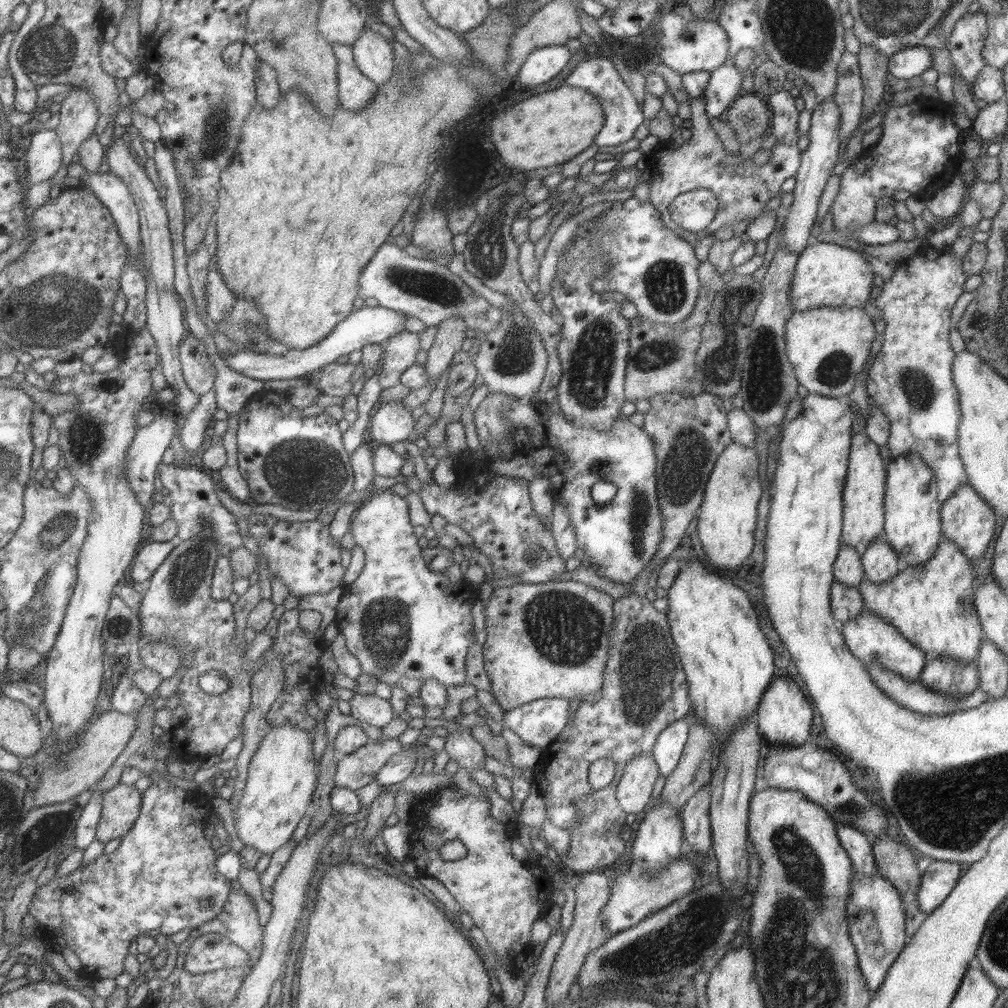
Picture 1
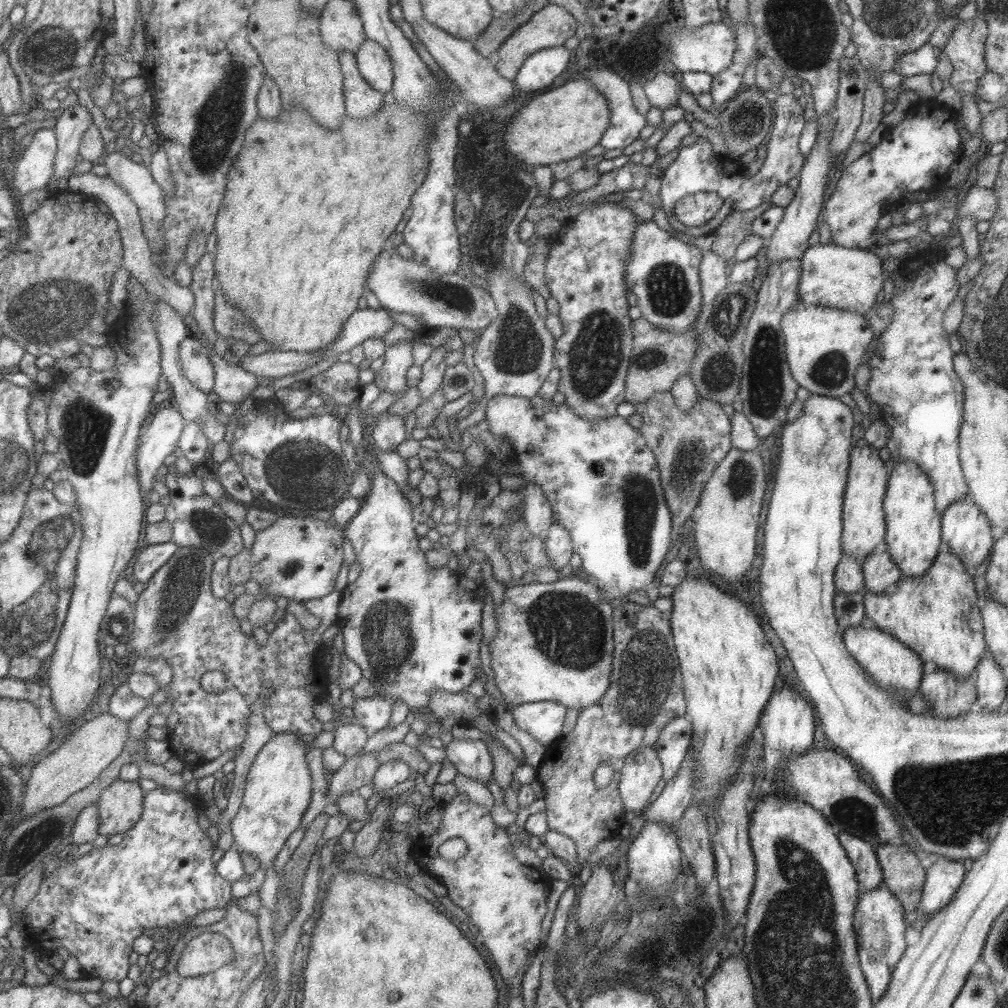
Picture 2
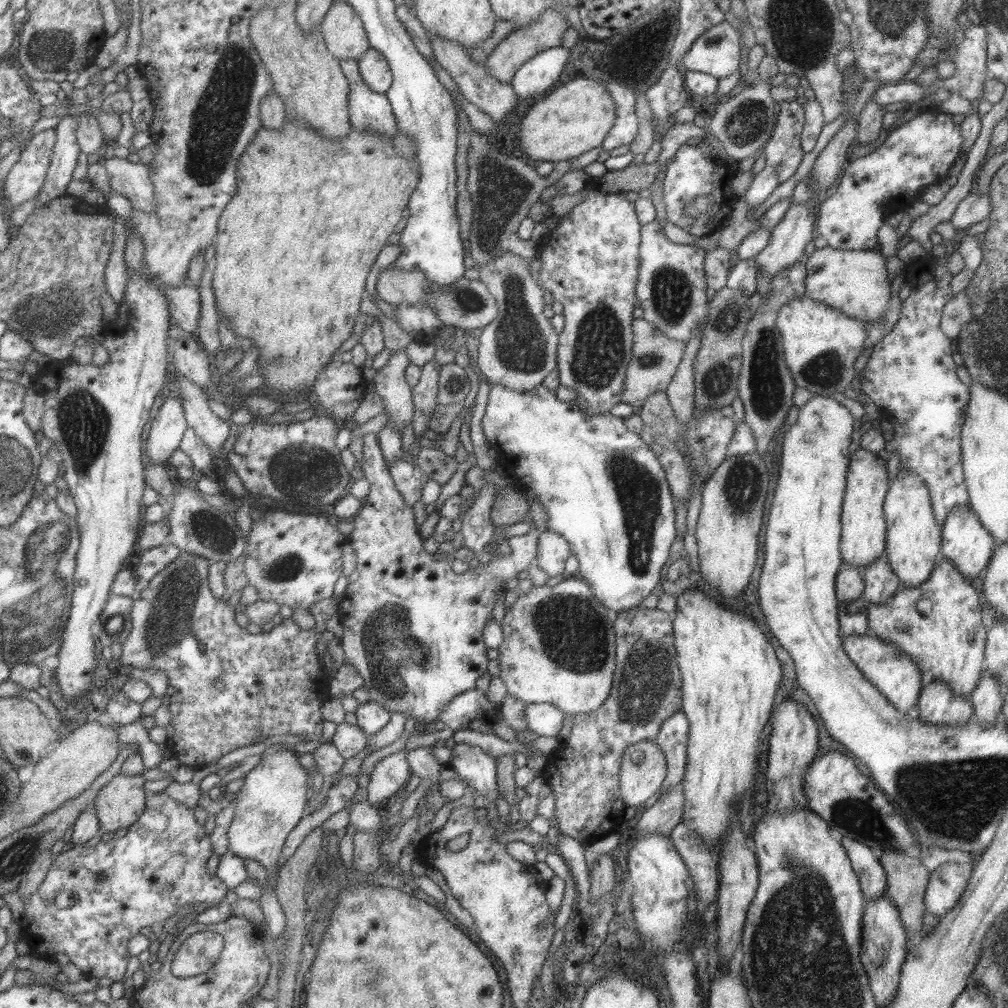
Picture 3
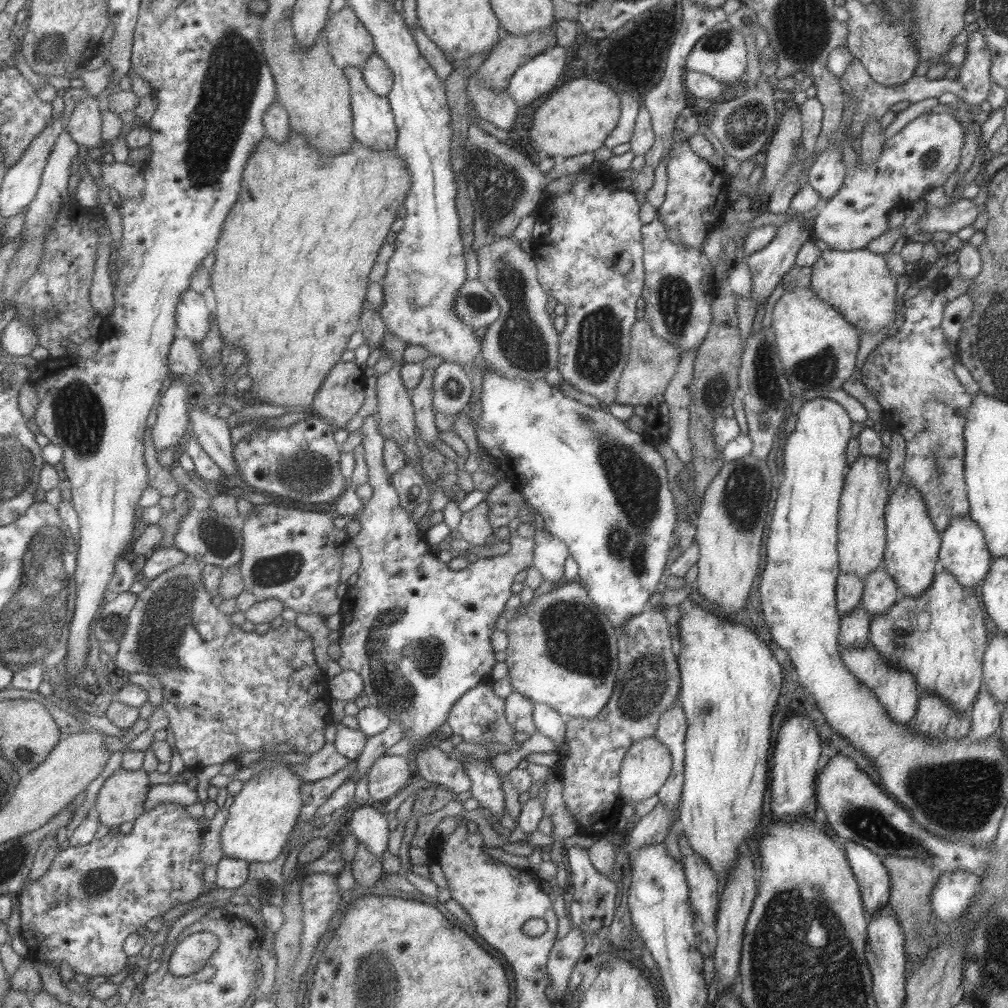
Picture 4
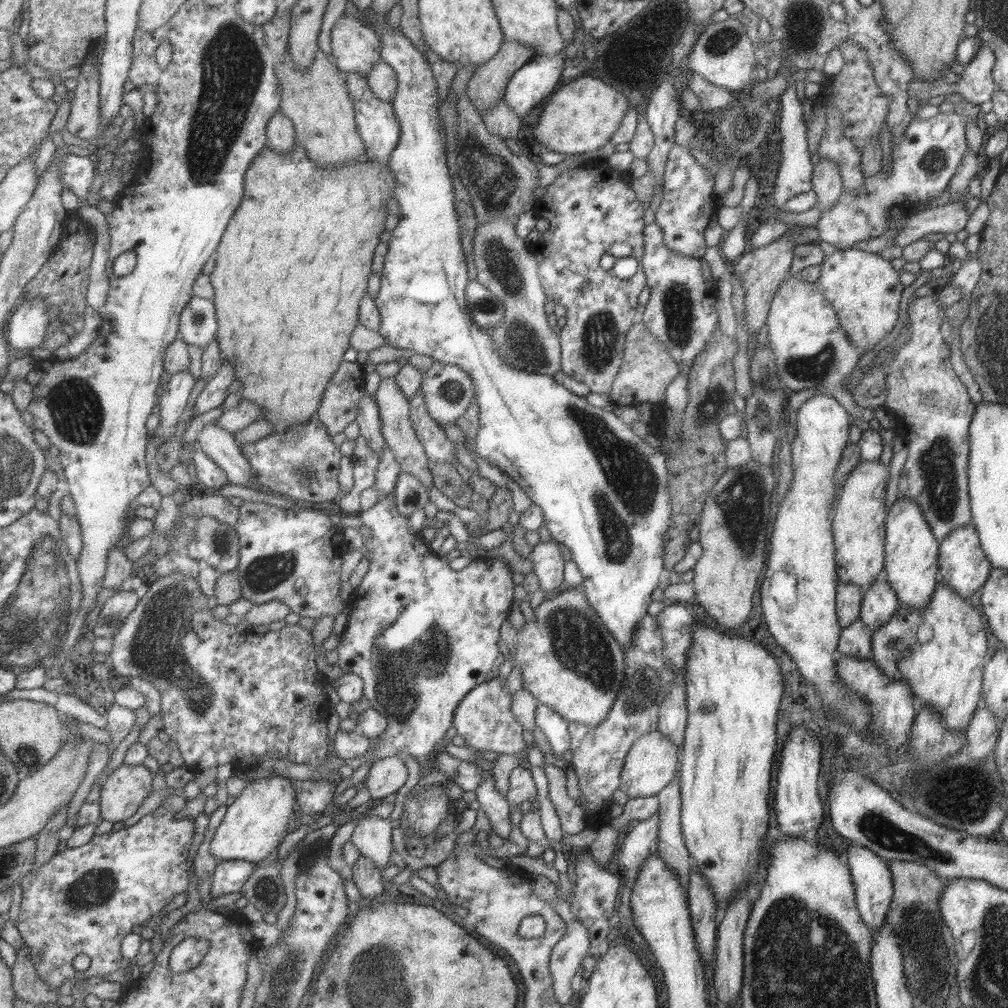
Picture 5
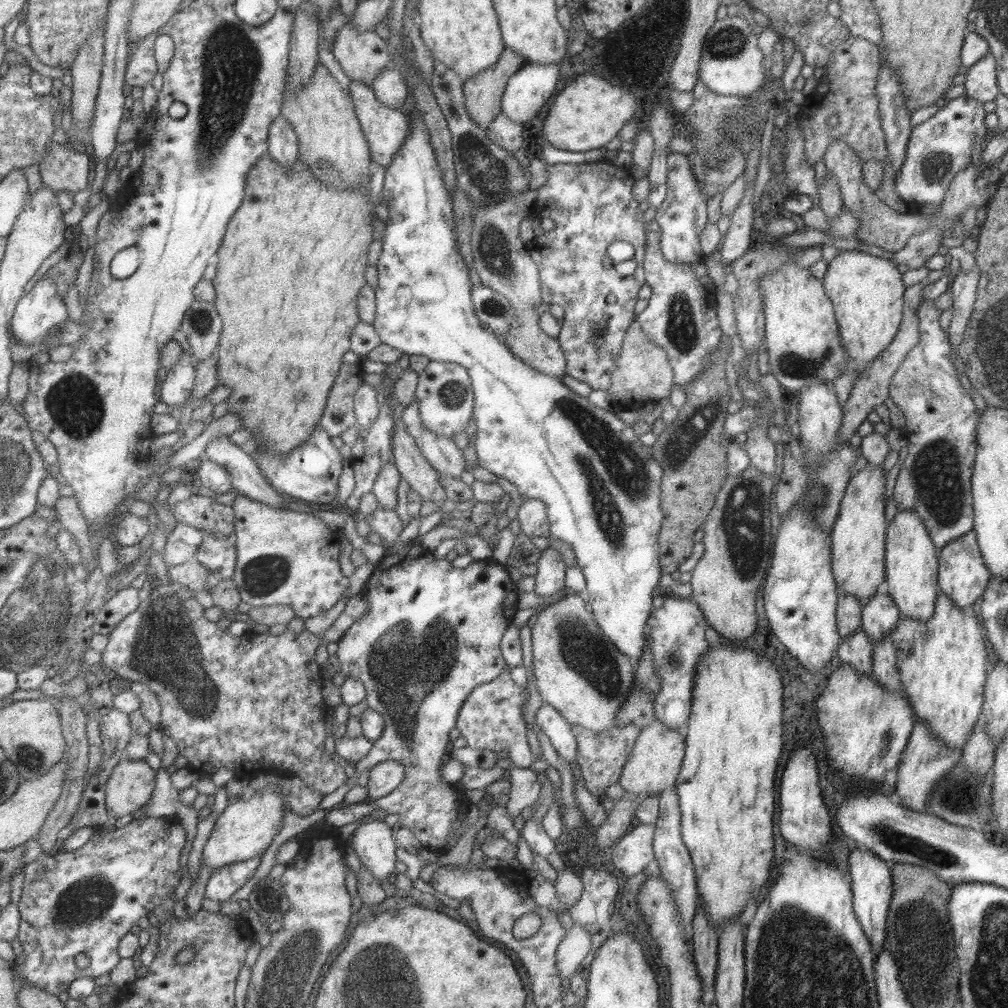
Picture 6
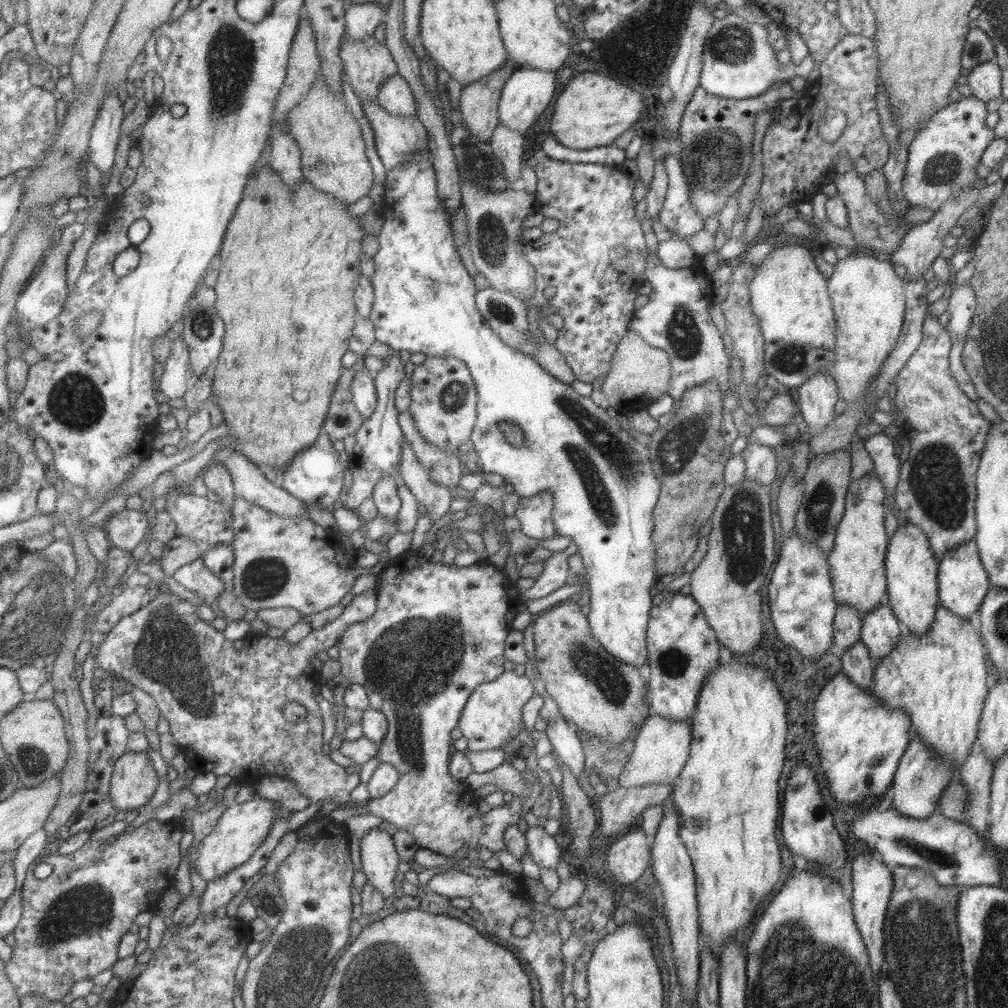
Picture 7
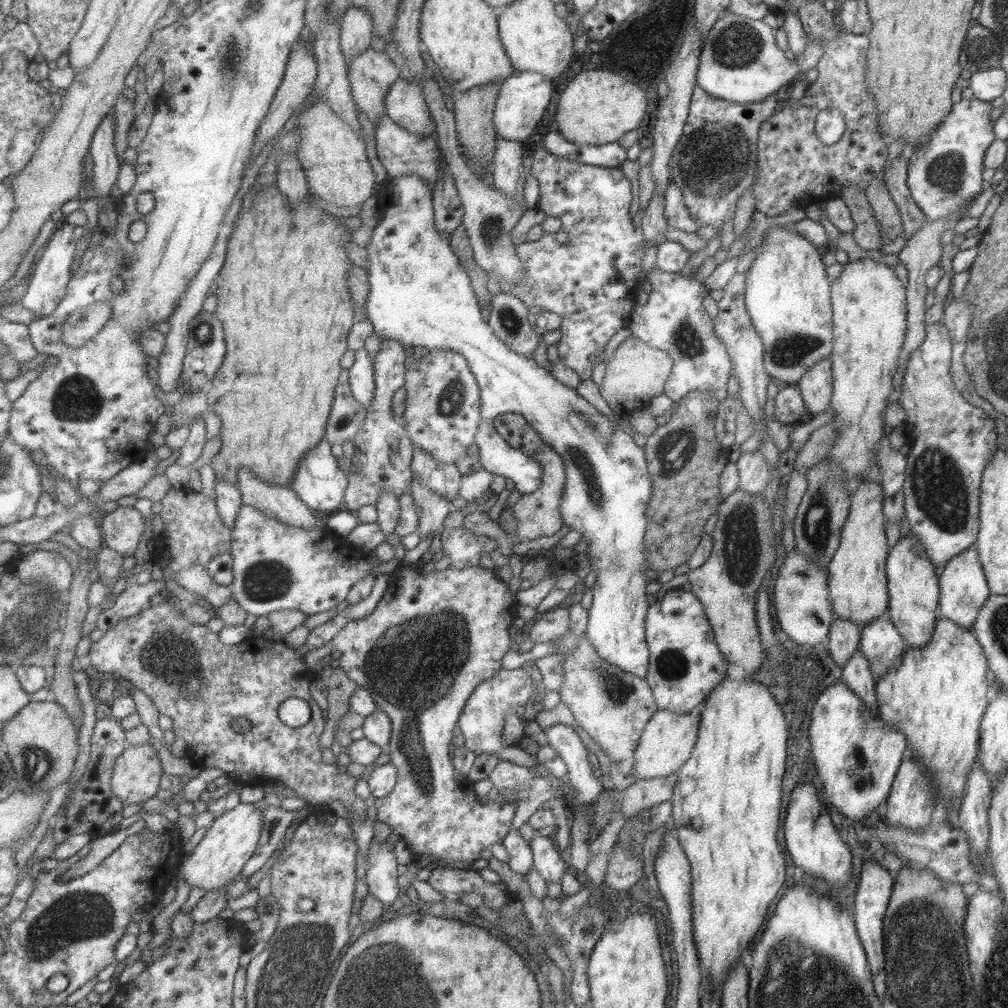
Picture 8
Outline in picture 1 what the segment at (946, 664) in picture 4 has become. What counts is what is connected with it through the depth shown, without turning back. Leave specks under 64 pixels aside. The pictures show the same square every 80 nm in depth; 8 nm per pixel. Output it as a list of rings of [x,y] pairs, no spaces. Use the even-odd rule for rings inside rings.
[[[942,538],[936,551],[923,564],[902,566],[901,572],[883,584],[871,584],[865,579],[857,586],[862,596],[864,608],[890,622],[909,642],[918,646],[927,656],[945,656],[968,663],[976,658],[976,652],[984,639],[984,634],[973,606],[974,586],[972,565],[968,558],[951,540]]]

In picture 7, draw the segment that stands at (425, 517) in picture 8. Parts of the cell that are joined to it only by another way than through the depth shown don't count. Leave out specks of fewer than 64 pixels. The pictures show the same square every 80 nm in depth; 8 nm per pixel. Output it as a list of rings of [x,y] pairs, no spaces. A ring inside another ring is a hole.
[[[406,441],[400,450],[398,476],[417,499],[418,504],[426,508],[426,515],[432,522],[444,516],[452,499],[450,490],[431,480],[428,470],[420,465],[413,449]]]

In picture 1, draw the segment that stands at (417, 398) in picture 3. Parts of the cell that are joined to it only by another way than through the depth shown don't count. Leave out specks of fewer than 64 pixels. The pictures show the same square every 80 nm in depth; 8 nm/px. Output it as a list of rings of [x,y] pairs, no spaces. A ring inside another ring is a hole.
[[[445,318],[441,320],[441,324],[437,324],[435,338],[427,351],[427,360],[423,366],[427,374],[427,383],[437,383],[453,355],[461,349],[466,329],[461,318]]]

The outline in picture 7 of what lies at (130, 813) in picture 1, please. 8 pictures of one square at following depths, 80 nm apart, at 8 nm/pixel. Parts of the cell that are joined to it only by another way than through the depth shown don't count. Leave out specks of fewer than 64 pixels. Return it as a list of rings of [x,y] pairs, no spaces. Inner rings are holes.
[[[126,752],[115,762],[110,778],[109,799],[117,811],[143,807],[159,784],[151,761],[143,752]]]

